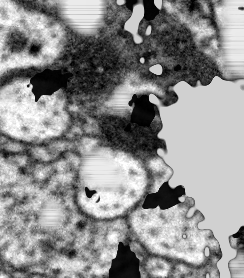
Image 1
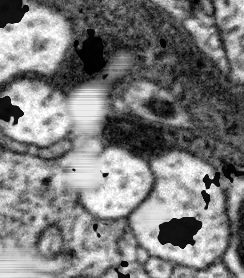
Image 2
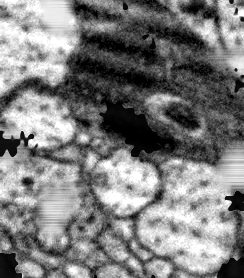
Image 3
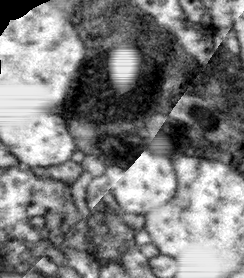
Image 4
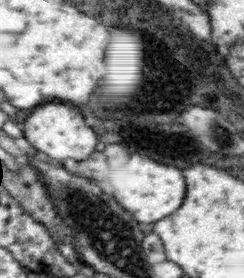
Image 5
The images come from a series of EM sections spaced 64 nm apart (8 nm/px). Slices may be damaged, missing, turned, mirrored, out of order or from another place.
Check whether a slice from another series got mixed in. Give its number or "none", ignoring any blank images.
none

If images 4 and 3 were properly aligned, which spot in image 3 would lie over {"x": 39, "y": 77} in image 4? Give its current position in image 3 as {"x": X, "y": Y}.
{"x": 43, "y": 62}

